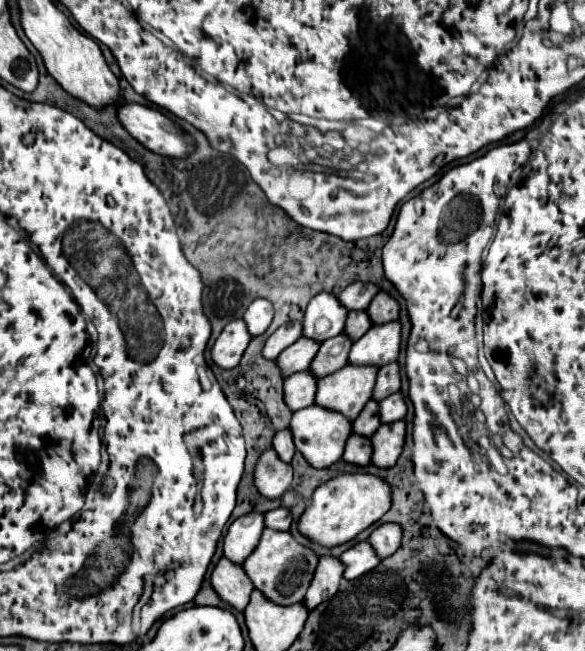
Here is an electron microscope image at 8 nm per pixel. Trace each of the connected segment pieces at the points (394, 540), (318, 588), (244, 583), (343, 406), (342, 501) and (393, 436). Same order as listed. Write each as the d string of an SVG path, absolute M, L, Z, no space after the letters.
M390 523L380 525L368 537L368 543L372 545L372 549L376 549L376 553L378 553L380 559L390 557L400 547L400 541L402 541L402 529L396 523L392 523L392 525Z
M322 557L320 563L318 563L318 567L316 567L316 573L314 573L314 577L310 581L308 593L302 599L304 607L308 611L312 611L320 603L332 599L334 593L340 587L342 573L344 573L344 565L336 557Z
M224 557L212 571L210 583L212 583L214 591L218 593L218 597L224 599L226 603L230 603L236 611L242 611L248 605L248 597L254 589L250 585L250 579L246 577L244 569L240 565L230 563Z
M342 367L338 373L318 381L314 405L344 413L344 417L354 421L366 401L372 397L376 373L376 367Z
M344 473L344 475L330 479L328 483L320 485L314 491L310 505L298 519L298 531L306 539L322 547L336 547L336 545L352 541L358 533L362 533L372 523L376 523L388 509L390 509L388 483L384 483L380 477L374 477L374 475Z
M396 421L392 425L382 425L372 437L372 465L378 469L390 469L396 465L396 459L402 453L406 435L406 423Z

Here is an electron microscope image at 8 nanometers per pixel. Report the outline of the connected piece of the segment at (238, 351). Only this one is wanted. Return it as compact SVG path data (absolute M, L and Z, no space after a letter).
M234 319L230 321L222 333L218 335L218 339L214 341L212 349L210 349L210 357L212 361L220 367L220 369L232 369L240 363L240 357L244 353L244 349L250 343L250 333L246 331L246 325L242 319Z

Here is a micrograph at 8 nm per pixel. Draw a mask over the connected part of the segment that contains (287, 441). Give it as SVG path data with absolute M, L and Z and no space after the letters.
M288 429L284 431L278 431L272 439L272 449L276 451L276 455L284 461L284 463L290 463L290 459L294 457L296 449L294 449L294 441L292 441L292 435Z

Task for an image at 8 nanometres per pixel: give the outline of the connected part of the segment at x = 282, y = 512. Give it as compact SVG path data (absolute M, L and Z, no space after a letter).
M278 507L278 509L272 509L264 515L264 527L268 529L276 529L276 531L288 531L290 529L290 523L292 523L292 517L290 517L290 511L284 509L284 507Z

